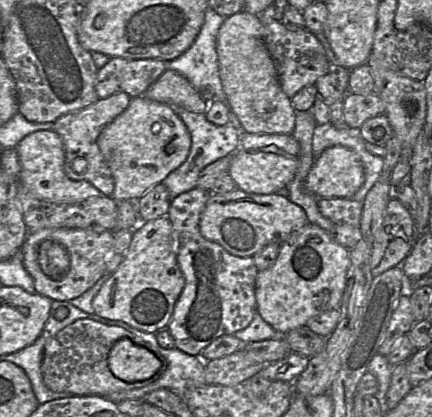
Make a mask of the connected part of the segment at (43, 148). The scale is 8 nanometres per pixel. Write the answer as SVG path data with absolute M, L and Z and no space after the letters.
M39 130L24 137L16 146L21 165L20 182L37 198L58 204L75 204L103 195L86 180L72 180L64 172L65 150L62 138L54 130Z

